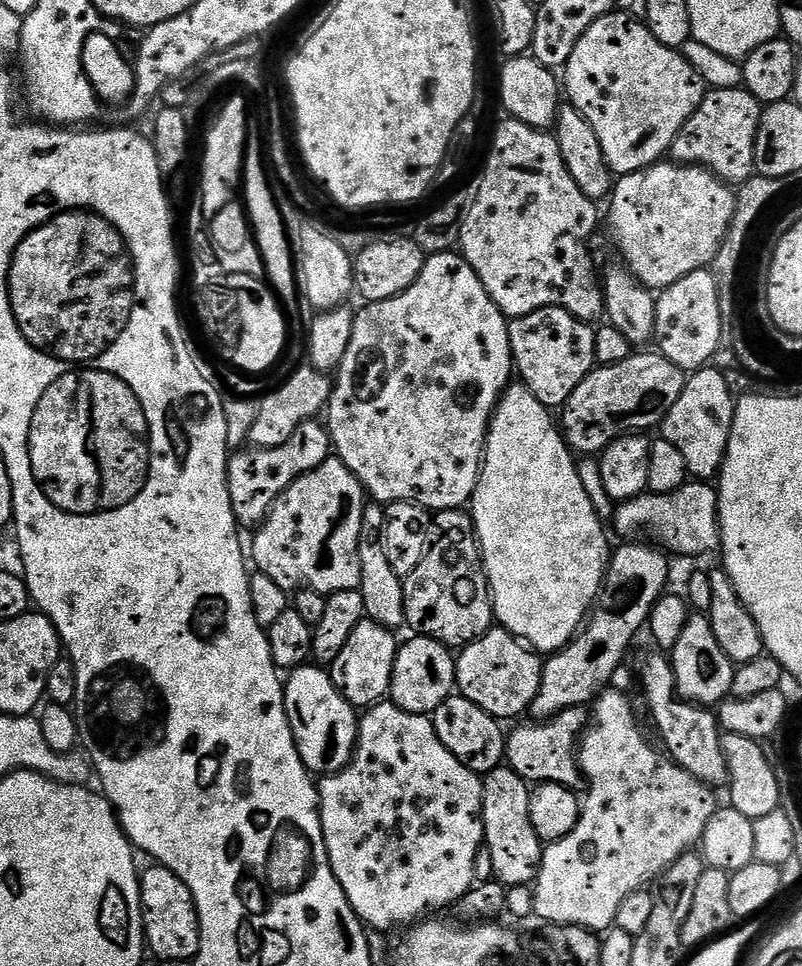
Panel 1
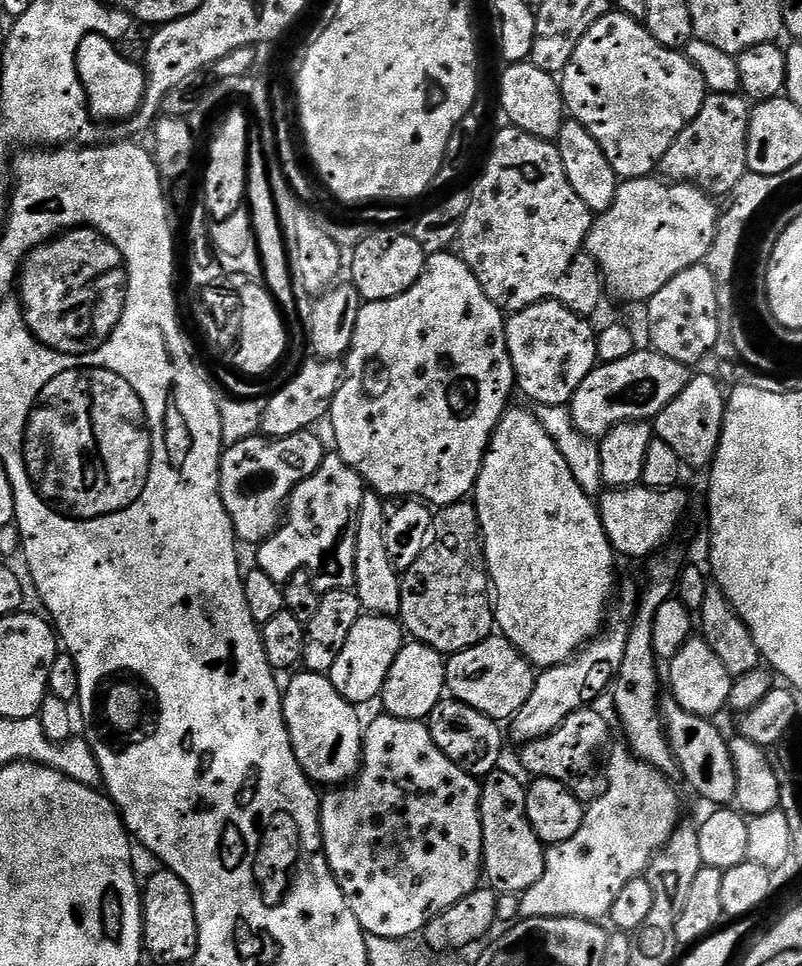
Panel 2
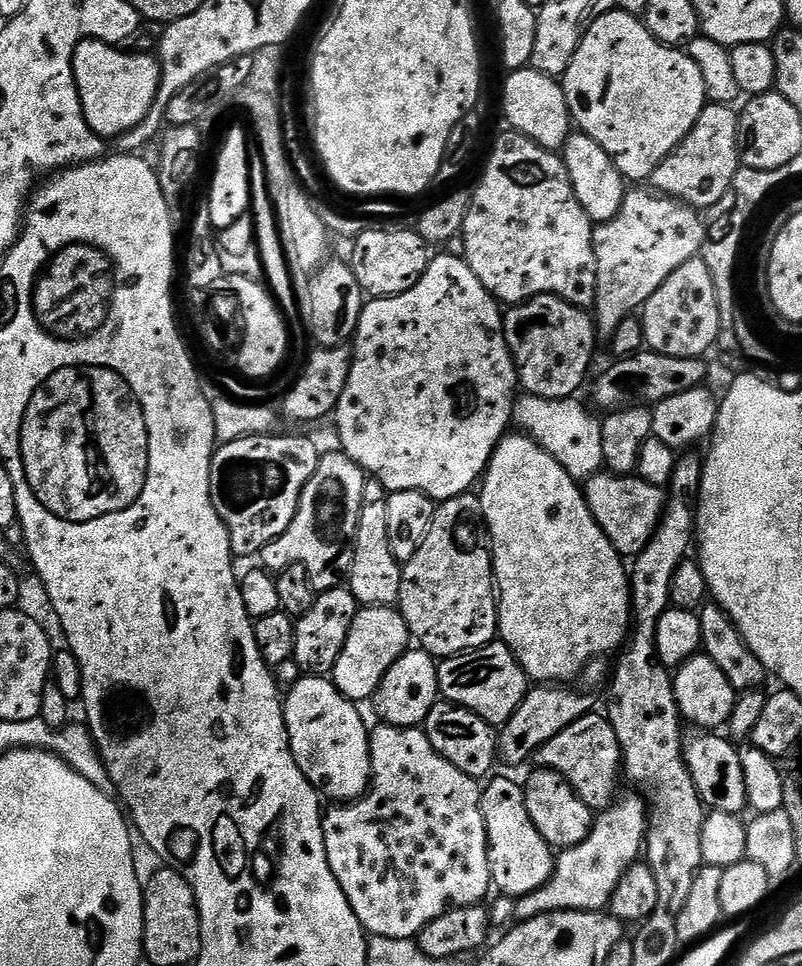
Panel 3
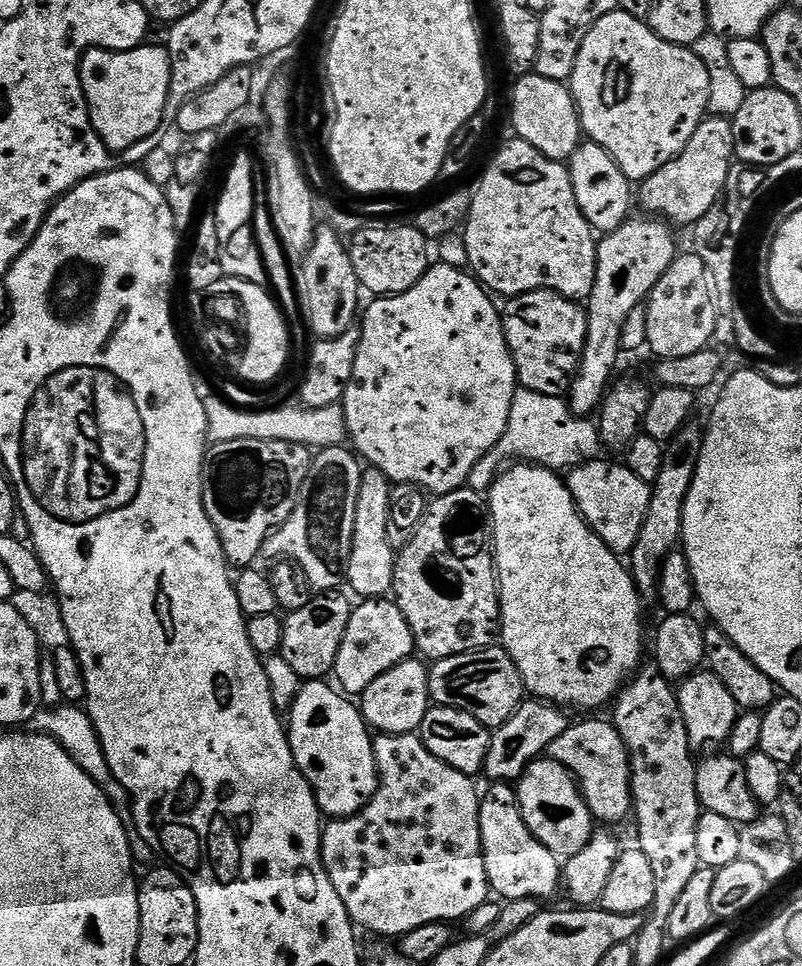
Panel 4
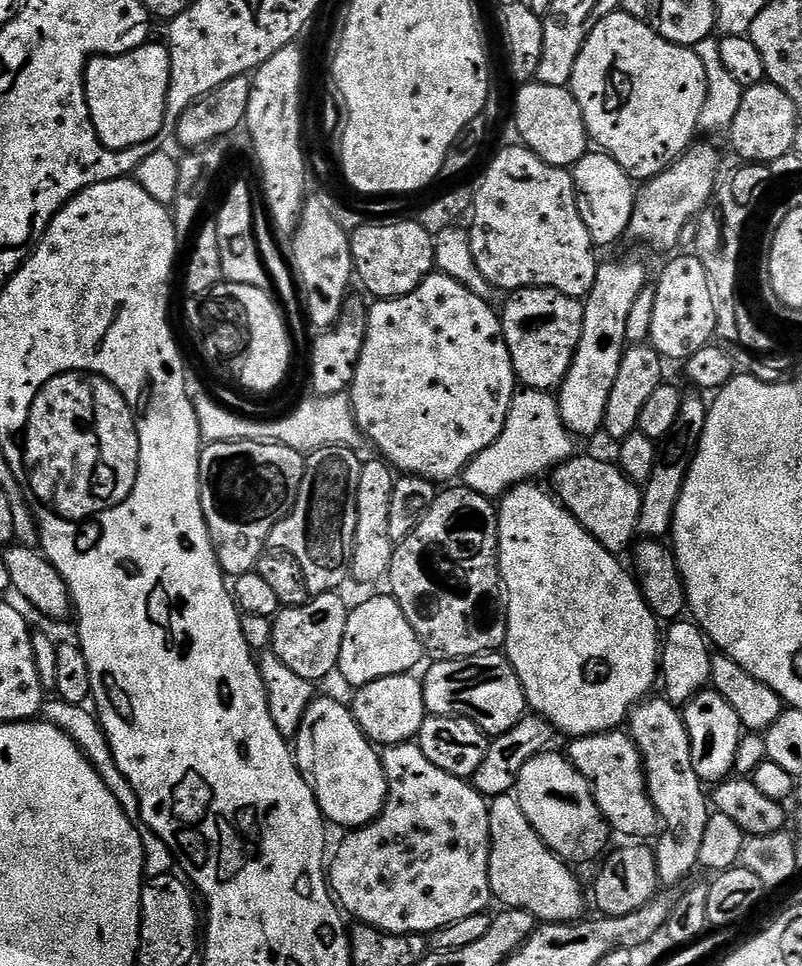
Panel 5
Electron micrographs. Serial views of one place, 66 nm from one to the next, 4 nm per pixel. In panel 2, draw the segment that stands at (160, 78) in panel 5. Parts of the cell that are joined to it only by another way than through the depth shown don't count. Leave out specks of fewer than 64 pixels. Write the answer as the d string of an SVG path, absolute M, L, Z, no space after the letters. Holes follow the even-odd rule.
M87 35L76 51L76 69L87 95L93 119L101 123L117 123L133 116L145 96L147 76L139 63L132 63L117 52L115 44L104 35Z

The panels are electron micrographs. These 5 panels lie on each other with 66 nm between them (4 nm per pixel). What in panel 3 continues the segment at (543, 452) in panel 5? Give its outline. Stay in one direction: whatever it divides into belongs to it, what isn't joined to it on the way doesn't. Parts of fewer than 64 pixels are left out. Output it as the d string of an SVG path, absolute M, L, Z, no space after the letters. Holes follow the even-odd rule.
M521 395L513 405L513 421L525 435L538 441L571 477L584 482L603 469L602 430L600 420L588 414L577 397L542 399Z

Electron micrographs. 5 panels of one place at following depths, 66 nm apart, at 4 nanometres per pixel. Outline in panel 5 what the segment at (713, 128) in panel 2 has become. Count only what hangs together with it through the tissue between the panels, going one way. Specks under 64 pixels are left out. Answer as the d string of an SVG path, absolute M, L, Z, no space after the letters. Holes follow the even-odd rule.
M693 143L668 169L637 187L634 214L627 231L629 237L633 236L660 252L671 253L671 248L679 242L684 227L693 219L692 224L709 207L712 191L715 193L718 188L716 175L720 172L720 156L710 145L700 143Z

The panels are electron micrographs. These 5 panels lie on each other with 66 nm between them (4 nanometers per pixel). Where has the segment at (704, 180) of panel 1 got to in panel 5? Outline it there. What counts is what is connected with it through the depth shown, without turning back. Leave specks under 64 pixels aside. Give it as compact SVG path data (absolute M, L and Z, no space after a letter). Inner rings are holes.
M632 256L621 260L608 260L596 270L596 281L583 301L584 321L582 338L572 359L570 370L558 389L561 420L576 438L599 433L604 426L606 406L610 402L610 390L614 378L618 378L618 366L622 366L626 338L626 318L634 306L634 298L649 283L648 272Z

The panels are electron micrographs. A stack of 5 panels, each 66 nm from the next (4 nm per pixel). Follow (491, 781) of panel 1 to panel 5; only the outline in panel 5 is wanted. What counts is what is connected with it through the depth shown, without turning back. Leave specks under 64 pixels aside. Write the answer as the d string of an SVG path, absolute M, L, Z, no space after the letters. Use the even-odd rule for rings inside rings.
M515 795L491 797L488 806L488 877L493 897L504 903L505 909L521 908L535 916L537 921L549 924L561 924L566 920L579 920L584 912L584 888L580 880L571 872L565 861L548 849L542 838L530 826L526 814L522 814L522 806Z

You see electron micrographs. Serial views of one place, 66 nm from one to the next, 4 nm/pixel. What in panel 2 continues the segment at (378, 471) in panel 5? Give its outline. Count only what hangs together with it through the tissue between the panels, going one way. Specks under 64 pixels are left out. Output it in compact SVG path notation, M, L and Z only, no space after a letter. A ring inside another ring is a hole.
M365 491L362 506L358 510L358 534L354 550L354 570L356 571L354 591L365 613L396 618L399 617L402 602L400 589L402 576L390 562L390 554L386 554L384 505L385 501L379 492Z

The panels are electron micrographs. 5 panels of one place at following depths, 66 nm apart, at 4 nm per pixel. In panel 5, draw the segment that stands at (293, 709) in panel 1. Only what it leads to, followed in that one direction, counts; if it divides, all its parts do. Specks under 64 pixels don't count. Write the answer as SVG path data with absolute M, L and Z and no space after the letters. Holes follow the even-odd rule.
M321 694L312 699L294 735L294 755L302 778L314 790L321 817L329 825L341 824L344 830L361 828L384 809L388 797L384 761L377 745L360 729L345 701L343 704Z

